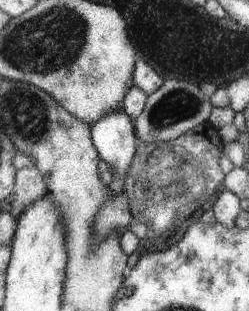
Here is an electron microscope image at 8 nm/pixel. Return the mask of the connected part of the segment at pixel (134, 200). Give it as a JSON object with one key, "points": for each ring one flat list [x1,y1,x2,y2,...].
{"points":[[208,122,173,141,139,142,123,191,132,216,147,225,148,237,153,239,153,243,158,241,159,249,167,237,183,225,183,221,191,221,191,217,195,216,199,218,219,201,228,174,227,169,223,169,224,146,223,139]]}

